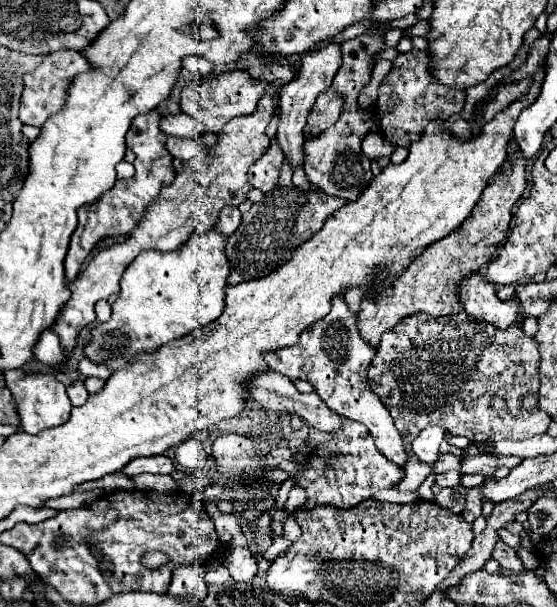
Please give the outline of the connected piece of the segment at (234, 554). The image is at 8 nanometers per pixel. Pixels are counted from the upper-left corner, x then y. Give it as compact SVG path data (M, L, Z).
M231 548L223 564L237 582L249 582L257 572L255 554L249 548Z

